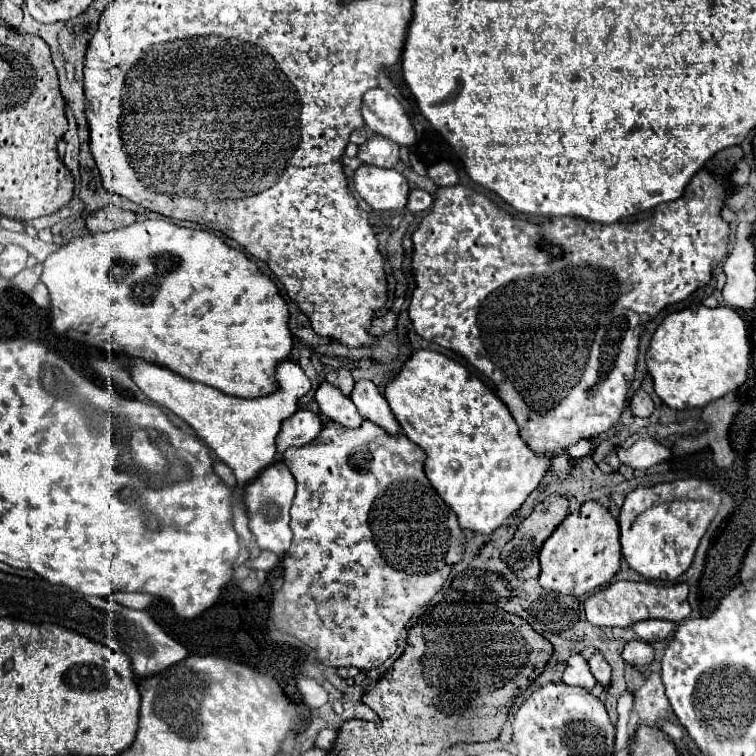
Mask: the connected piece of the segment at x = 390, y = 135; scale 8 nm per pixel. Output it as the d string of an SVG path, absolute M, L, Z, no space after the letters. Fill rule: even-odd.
M369 89L363 95L363 119L375 133L409 147L415 141L415 131L401 103L385 89Z

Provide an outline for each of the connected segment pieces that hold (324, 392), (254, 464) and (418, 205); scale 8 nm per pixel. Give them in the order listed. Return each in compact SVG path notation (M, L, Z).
M323 381L315 393L315 399L317 399L323 415L327 415L331 421L335 421L343 427L351 427L351 429L361 425L361 415L359 415L357 407L335 385Z
M123 357L123 361L127 363L123 369L153 403L169 409L185 423L189 423L199 439L203 439L215 451L215 455L231 467L239 487L253 481L265 467L275 461L275 437L281 429L281 423L297 411L297 401L311 389L311 381L295 359L277 363L277 391L253 399L241 399L233 395L229 397L223 391L197 381L189 381L175 371L169 371L157 363L147 363L145 359Z
M411 190L408 196L406 208L412 212L424 211L433 204L432 196L423 190Z

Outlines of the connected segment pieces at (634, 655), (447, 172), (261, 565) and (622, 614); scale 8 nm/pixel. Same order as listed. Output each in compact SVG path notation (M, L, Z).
M629 641L621 653L625 663L633 667L645 667L653 661L653 647L643 641Z
M441 161L441 163L427 167L427 177L431 177L437 185L457 185L457 181L459 181L455 167L447 161Z
M261 551L261 555L253 561L253 567L255 569L263 569L263 571L271 571L275 565L277 565L279 557L271 551Z
M615 581L607 589L593 593L585 601L587 621L597 627L631 627L645 619L667 619L679 623L689 617L691 607L687 603L689 587L685 583L677 585L655 585L649 581Z

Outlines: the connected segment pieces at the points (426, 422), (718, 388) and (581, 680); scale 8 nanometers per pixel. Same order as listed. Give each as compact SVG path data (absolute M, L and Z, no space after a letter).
M427 349L411 353L399 375L387 383L385 397L403 433L425 451L425 475L457 513L463 529L493 533L523 505L549 469L549 459L533 455L523 443L501 399L443 353Z
M691 305L683 311L667 315L651 337L651 345L647 351L647 369L655 383L655 393L675 411L685 409L703 409L711 401L723 397L729 391L741 387L747 379L747 369L751 363L751 343L745 321L729 307L703 307Z
M573 655L567 661L567 669L563 673L563 683L575 685L575 687L583 687L583 689L593 689L597 681L589 671L587 661L581 655Z

